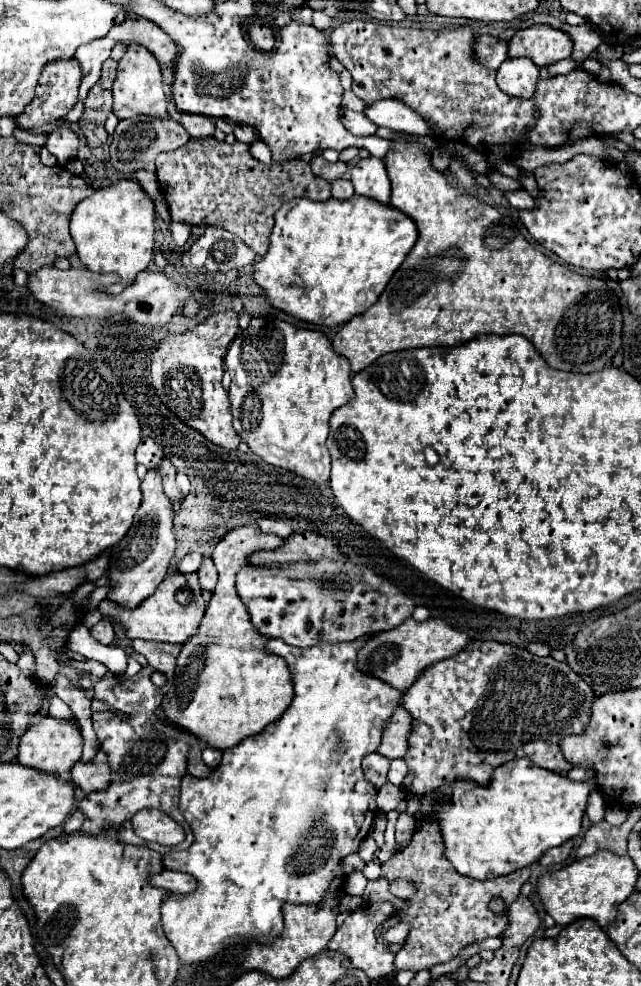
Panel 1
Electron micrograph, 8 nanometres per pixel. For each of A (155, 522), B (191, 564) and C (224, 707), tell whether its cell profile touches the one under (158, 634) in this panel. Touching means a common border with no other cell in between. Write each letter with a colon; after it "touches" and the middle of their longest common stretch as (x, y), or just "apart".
A: touches (140, 602)
B: touches (182, 572)
C: touches (198, 626)

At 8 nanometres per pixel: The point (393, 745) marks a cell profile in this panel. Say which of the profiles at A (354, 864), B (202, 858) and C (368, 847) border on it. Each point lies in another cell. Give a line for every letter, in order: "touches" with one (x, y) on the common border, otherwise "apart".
A: apart
B: touches (384, 726)
C: apart

